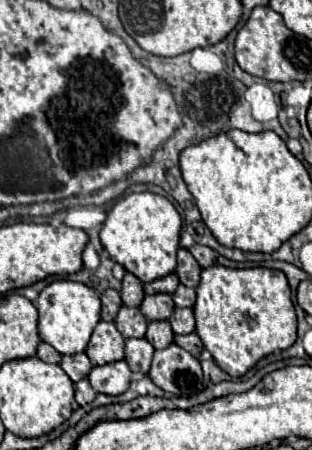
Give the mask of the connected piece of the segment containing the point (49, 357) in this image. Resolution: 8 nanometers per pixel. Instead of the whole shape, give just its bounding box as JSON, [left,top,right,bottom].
[37,342,61,364]

